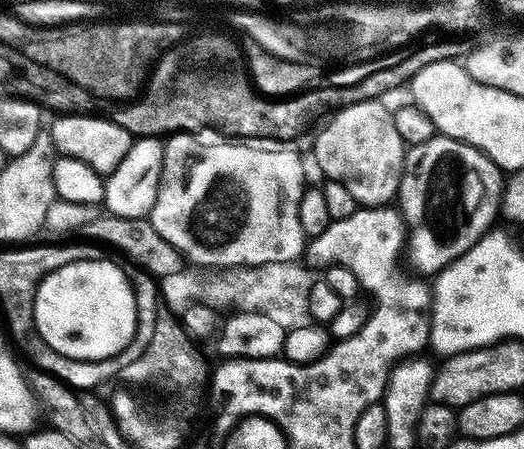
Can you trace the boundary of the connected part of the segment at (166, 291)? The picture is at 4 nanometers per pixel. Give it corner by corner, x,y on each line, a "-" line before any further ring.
299,261
267,262
257,266
225,266
212,269
216,270
189,270
189,268
183,268
159,279
158,289
163,305
176,316
183,315
186,308
198,304
206,304
217,310
217,312
225,312
224,310
241,314
258,312
262,316
270,316
270,320
275,320
277,324
282,324
282,328
286,332
309,325
308,300
314,275
312,275
313,271
307,265
301,264

